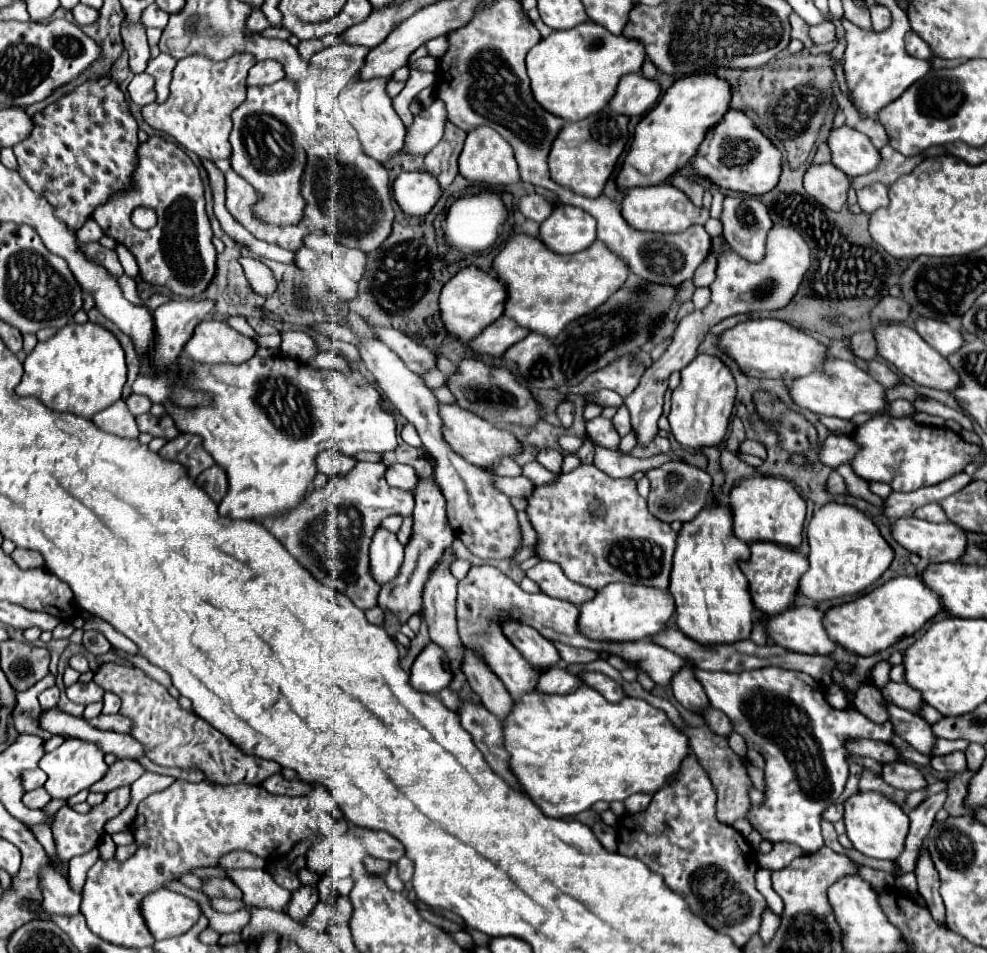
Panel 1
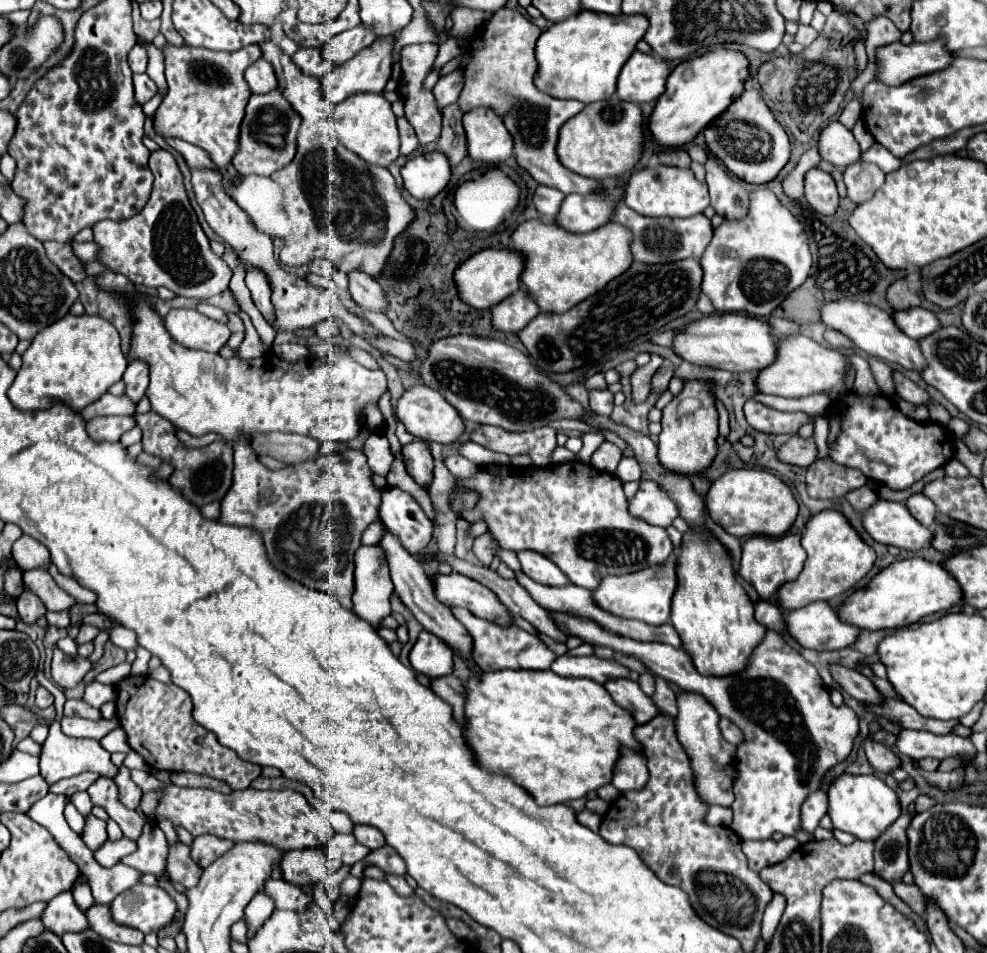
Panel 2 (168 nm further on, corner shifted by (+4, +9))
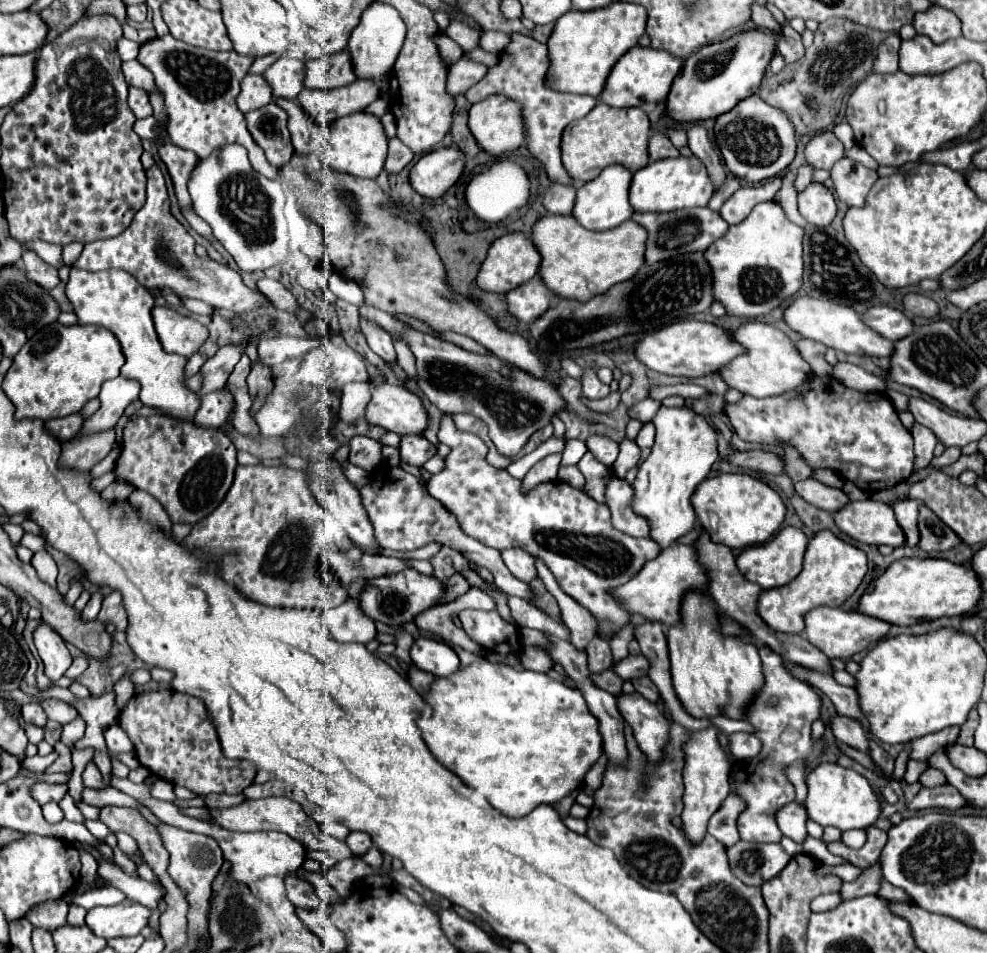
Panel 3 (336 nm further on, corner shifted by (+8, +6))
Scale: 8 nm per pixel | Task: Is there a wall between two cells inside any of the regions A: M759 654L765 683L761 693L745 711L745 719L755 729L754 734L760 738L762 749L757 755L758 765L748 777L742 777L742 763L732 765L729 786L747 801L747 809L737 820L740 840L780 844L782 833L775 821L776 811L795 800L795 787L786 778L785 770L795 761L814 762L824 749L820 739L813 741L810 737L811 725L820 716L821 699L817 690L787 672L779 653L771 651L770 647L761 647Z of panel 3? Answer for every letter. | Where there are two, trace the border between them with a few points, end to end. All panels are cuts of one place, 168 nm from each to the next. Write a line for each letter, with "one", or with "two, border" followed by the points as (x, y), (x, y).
A: one

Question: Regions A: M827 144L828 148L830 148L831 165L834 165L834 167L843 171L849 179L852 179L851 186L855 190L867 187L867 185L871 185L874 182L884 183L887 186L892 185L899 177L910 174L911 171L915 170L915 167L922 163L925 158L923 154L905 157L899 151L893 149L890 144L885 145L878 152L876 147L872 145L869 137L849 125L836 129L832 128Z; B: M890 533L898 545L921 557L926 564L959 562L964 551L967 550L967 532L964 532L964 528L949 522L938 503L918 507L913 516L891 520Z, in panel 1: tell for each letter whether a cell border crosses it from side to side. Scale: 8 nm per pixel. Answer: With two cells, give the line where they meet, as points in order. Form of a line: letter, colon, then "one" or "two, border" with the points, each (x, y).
A: two, border (880, 152), (879, 160), (873, 170), (855, 176), (852, 179)
B: two, border (913, 516), (932, 522), (948, 522)

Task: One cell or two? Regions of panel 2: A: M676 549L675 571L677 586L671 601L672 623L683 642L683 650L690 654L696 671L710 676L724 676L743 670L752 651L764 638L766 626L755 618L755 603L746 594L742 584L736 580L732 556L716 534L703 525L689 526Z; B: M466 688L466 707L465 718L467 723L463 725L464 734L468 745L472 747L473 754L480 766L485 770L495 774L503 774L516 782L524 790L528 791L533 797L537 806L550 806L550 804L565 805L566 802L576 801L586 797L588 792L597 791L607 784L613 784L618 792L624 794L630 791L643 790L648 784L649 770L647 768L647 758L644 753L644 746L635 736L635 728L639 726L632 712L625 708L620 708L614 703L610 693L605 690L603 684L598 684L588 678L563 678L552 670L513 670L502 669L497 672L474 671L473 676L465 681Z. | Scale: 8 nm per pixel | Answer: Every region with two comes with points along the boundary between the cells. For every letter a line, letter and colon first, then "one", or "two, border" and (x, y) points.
A: one
B: two, border (642, 754), (624, 748), (614, 767), (611, 783)

